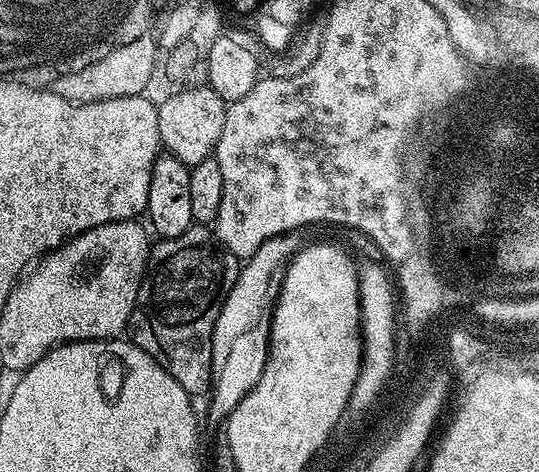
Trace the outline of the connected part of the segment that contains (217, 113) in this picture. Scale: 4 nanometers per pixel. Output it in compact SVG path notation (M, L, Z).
M181 87L181 92L159 101L158 134L163 151L177 156L186 165L197 164L215 153L218 138L222 138L222 122L226 122L226 101L214 90L205 87Z

